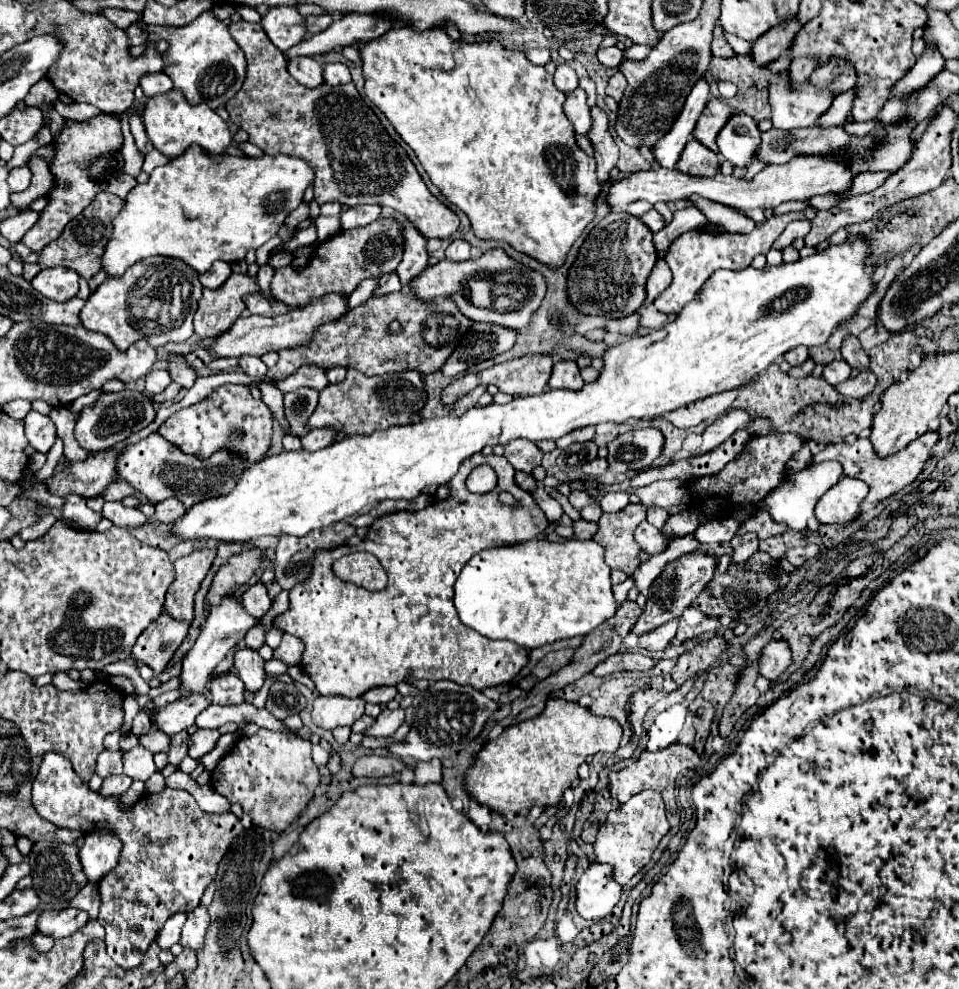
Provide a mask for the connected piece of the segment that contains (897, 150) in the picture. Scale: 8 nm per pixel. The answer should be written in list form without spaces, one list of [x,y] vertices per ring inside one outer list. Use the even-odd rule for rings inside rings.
[[[894,125],[894,129],[890,129],[890,141],[874,149],[874,161],[858,161],[858,165],[854,165],[854,173],[896,173],[902,169],[902,165],[912,157],[916,149],[916,143],[912,141],[914,129],[916,125]]]

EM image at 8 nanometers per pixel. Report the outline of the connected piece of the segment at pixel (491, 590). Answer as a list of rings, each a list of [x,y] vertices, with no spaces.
[[[534,539],[508,547],[484,549],[462,569],[454,585],[454,605],[464,625],[488,639],[508,639],[524,649],[536,649],[560,639],[586,635],[616,613],[610,567],[604,563],[604,551],[596,541],[570,539],[566,543]]]

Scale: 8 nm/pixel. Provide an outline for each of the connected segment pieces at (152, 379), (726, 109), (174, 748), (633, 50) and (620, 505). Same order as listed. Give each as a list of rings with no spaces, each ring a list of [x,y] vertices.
[[[150,371],[148,375],[146,375],[146,391],[150,393],[150,395],[156,395],[156,393],[162,393],[168,385],[172,383],[172,377],[170,377],[170,373],[168,371]]]
[[[712,97],[708,101],[704,113],[700,115],[700,121],[696,123],[696,129],[692,135],[696,139],[700,139],[702,145],[706,145],[714,153],[718,153],[716,137],[722,131],[722,125],[726,125],[726,121],[730,121],[730,113],[738,113],[738,111],[734,107],[730,107],[728,103]]]
[[[193,725],[190,729],[178,733],[172,737],[172,745],[168,749],[168,763],[174,767],[180,767],[182,759],[188,755],[188,737],[197,730],[197,726]]]
[[[633,44],[631,47],[623,51],[626,59],[644,59],[651,51],[651,47],[648,45]]]
[[[610,491],[610,493],[606,493],[606,495],[600,499],[600,507],[602,507],[602,511],[606,511],[606,513],[622,511],[628,503],[630,503],[630,501],[628,501],[628,493],[624,493],[624,491]]]

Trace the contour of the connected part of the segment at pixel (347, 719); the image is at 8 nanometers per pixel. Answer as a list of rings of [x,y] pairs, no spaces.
[[[316,697],[312,709],[312,723],[322,729],[334,729],[338,725],[352,725],[364,715],[364,699],[348,697]]]

